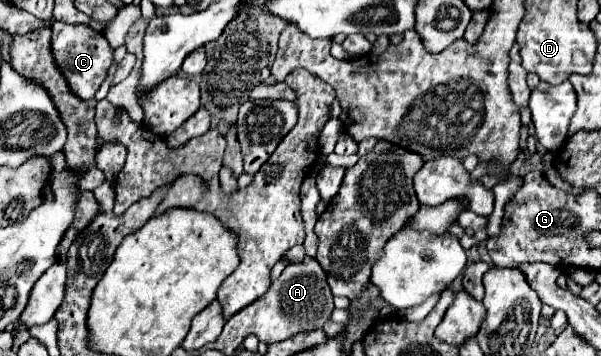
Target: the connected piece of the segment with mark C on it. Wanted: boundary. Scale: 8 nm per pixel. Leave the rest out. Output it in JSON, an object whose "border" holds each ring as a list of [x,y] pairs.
{"border":[[[46,20],[42,26],[48,26],[52,30],[52,56],[56,62],[56,68],[66,78],[66,84],[72,94],[76,94],[80,100],[90,100],[98,92],[100,84],[104,82],[108,68],[112,64],[112,46],[104,38],[104,34],[94,32],[86,26],[72,26],[72,24],[58,24],[58,20]]]}

